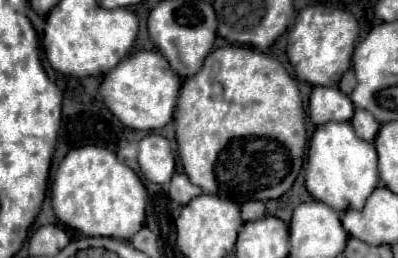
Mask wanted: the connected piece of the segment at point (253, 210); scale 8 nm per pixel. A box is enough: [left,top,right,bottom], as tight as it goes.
[242,202,264,220]

